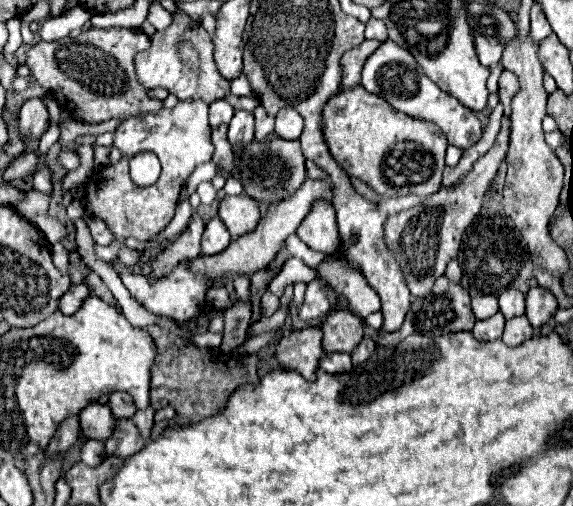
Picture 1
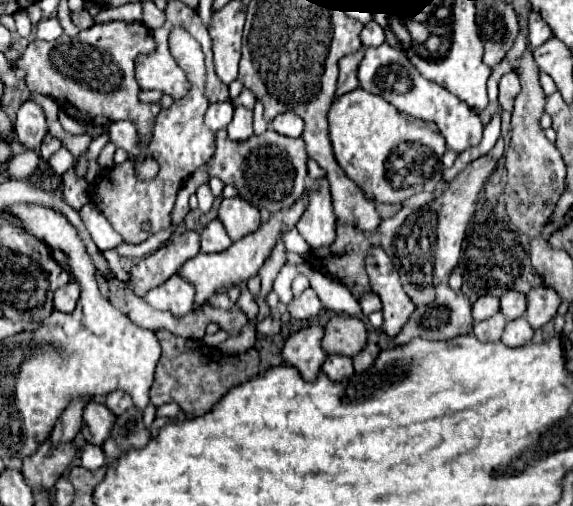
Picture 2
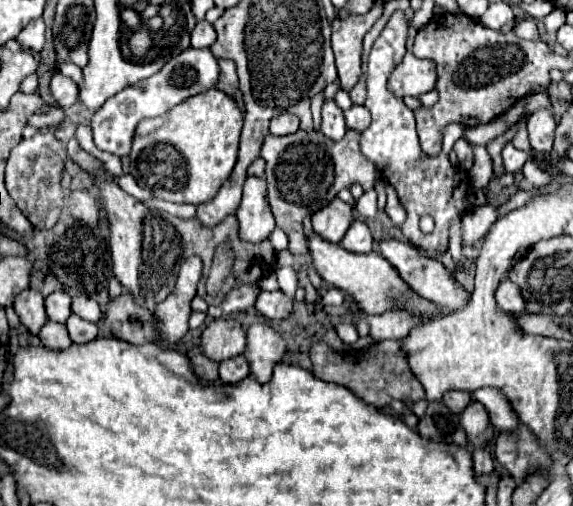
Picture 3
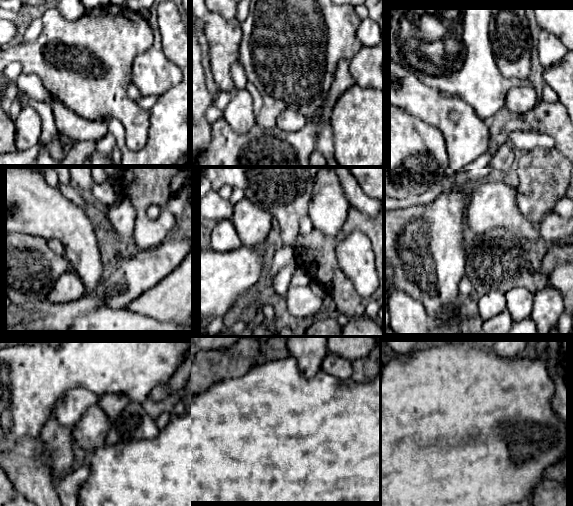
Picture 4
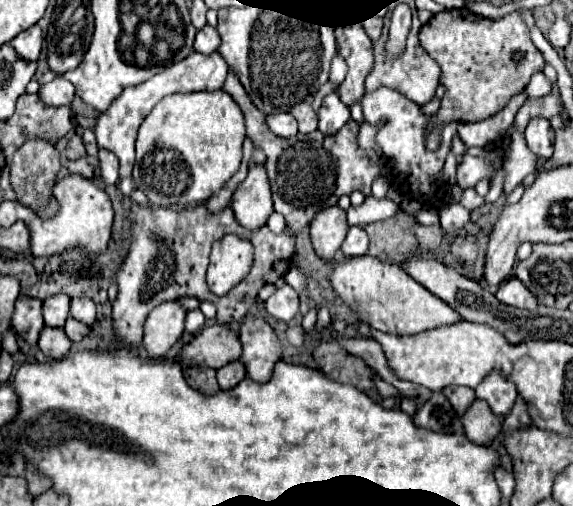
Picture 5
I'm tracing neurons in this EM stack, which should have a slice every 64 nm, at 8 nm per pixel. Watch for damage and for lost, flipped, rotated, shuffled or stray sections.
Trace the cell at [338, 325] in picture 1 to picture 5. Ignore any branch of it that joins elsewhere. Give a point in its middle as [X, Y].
[214, 347]

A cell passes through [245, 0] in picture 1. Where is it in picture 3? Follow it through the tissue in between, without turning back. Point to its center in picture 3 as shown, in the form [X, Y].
[346, 34]

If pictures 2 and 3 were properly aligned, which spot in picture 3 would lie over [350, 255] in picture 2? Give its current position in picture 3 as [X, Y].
[222, 255]

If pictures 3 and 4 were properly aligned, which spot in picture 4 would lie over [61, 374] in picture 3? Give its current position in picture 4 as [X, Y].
[504, 378]

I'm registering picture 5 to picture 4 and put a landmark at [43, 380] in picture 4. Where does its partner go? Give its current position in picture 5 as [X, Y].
[528, 374]

